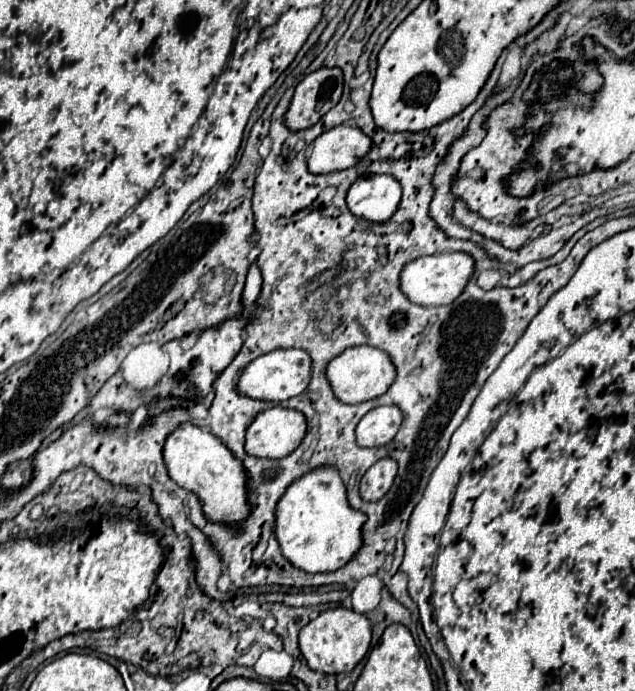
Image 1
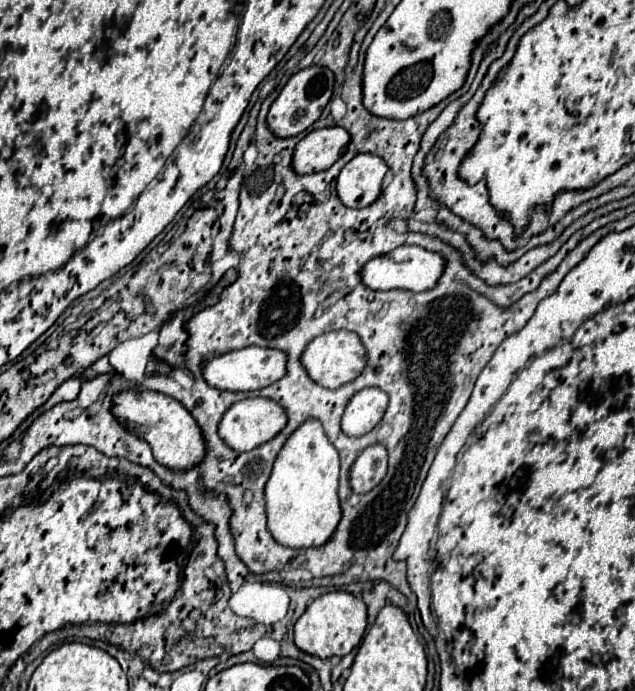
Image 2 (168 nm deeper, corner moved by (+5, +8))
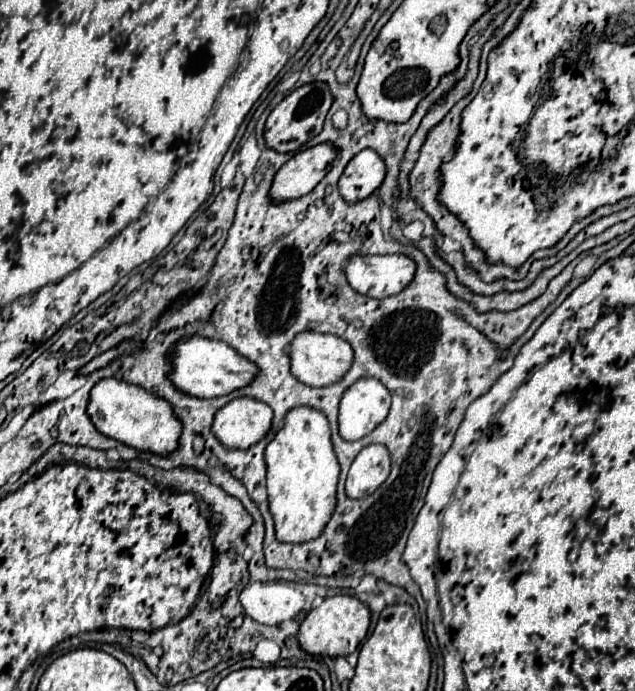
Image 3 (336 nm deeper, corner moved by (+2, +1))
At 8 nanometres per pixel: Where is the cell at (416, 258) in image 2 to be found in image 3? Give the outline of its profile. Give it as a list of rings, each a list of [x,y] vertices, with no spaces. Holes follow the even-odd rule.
[[[405,254],[353,256],[345,268],[347,282],[359,294],[387,298],[405,290],[415,278],[415,260]]]

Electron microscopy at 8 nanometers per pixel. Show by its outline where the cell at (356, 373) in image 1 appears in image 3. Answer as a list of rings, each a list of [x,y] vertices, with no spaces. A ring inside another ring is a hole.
[[[301,332],[293,340],[291,346],[291,374],[299,378],[307,386],[323,388],[339,382],[353,364],[353,348],[339,336],[333,334],[317,334],[317,332]]]

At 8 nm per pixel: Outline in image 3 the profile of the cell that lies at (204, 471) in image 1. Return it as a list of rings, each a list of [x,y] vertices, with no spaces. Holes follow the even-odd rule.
[[[105,378],[91,390],[87,412],[101,434],[115,438],[139,452],[169,456],[179,448],[183,426],[181,420],[175,416],[173,406],[165,398],[155,396],[141,386],[133,386],[115,378]]]

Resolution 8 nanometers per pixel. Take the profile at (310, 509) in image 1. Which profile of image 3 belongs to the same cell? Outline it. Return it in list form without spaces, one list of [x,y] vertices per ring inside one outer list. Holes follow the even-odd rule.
[[[293,408],[283,428],[265,450],[269,510],[275,520],[275,536],[279,542],[301,544],[323,534],[337,506],[339,462],[333,452],[329,422],[325,414],[313,408]]]

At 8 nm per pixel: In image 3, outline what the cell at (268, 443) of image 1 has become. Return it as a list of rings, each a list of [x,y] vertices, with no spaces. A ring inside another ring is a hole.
[[[237,398],[225,404],[213,422],[217,440],[235,450],[249,450],[271,430],[273,410],[253,398]]]

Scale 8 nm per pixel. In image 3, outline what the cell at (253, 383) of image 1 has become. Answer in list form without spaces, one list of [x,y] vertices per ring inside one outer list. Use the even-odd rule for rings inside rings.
[[[193,336],[177,344],[175,358],[173,358],[173,370],[169,378],[175,384],[175,388],[183,390],[185,394],[191,394],[197,398],[217,398],[217,396],[225,396],[233,390],[249,386],[257,376],[259,376],[257,364],[237,354],[225,342]]]

